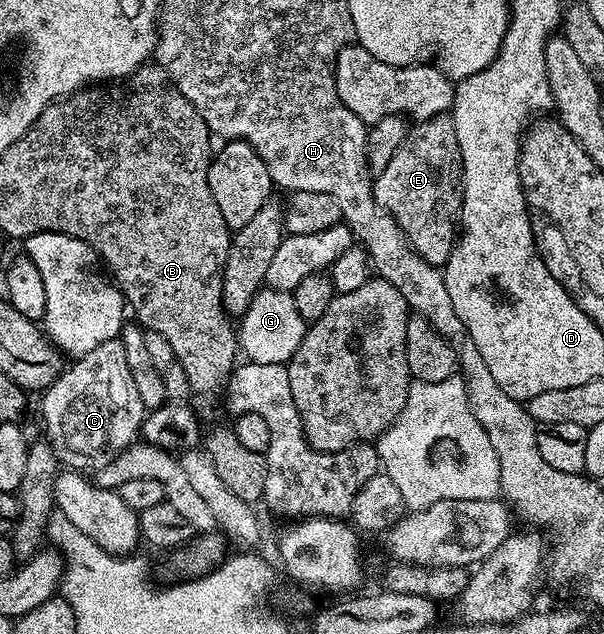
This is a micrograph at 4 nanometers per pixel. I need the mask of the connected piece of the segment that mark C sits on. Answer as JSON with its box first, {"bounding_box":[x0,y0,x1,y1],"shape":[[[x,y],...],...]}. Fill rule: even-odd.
{"bounding_box":[41,339,147,471],"shape":[[[115,339],[100,343],[100,347],[92,347],[84,356],[77,358],[71,367],[63,368],[62,374],[56,378],[48,388],[41,394],[42,397],[42,421],[46,424],[45,440],[50,442],[51,449],[58,458],[59,466],[65,467],[70,471],[97,471],[106,466],[112,459],[116,459],[125,449],[135,444],[142,428],[142,418],[146,416],[147,410],[144,403],[140,403],[140,391],[136,391],[136,382],[132,379],[132,371],[128,371],[128,359],[124,356],[124,347],[121,340]]]}

